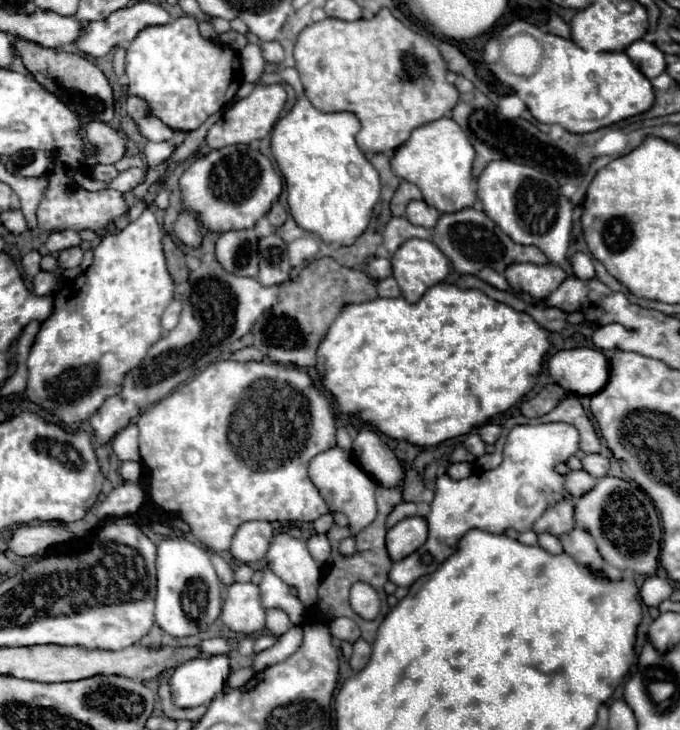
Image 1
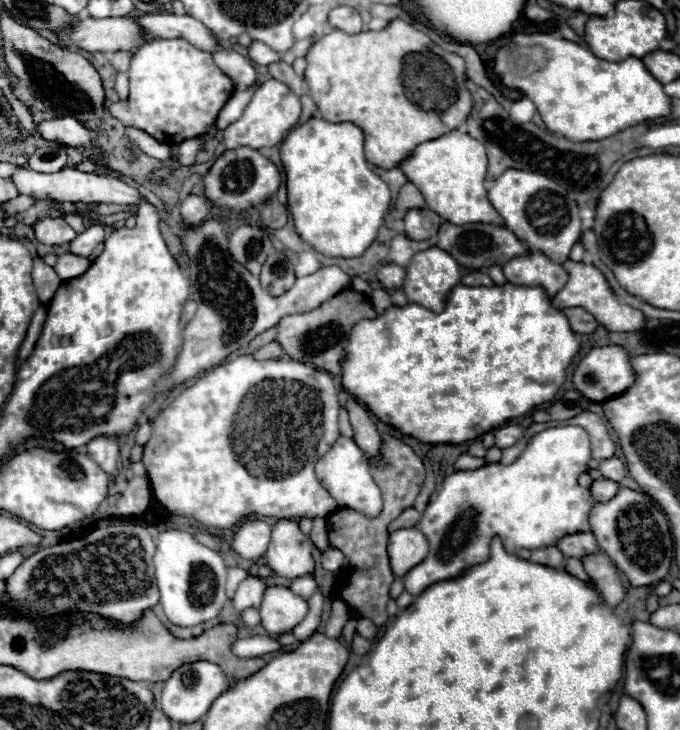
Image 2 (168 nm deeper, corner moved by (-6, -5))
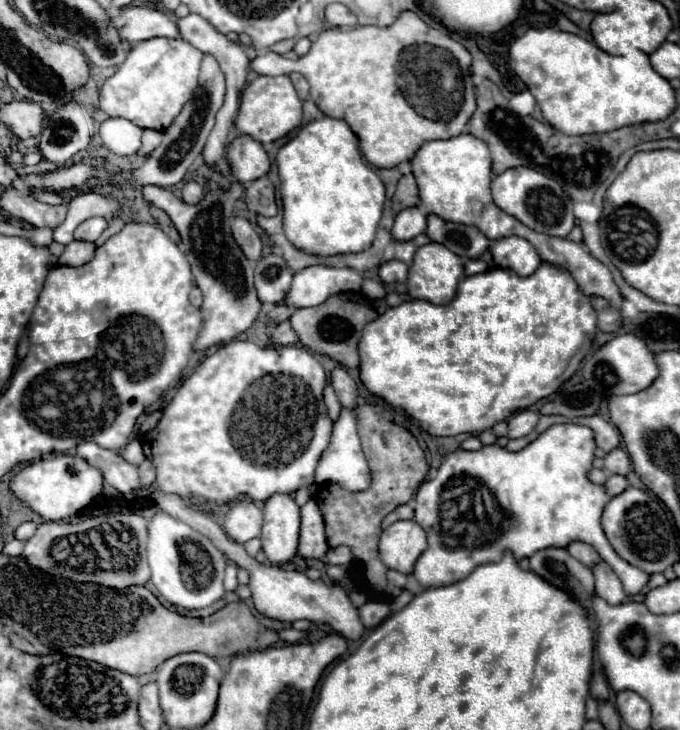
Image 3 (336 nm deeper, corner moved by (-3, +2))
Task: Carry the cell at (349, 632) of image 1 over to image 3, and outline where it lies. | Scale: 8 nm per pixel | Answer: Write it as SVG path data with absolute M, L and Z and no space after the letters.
M368 601L358 609L358 615L366 629L374 629L390 615L390 607L384 601Z

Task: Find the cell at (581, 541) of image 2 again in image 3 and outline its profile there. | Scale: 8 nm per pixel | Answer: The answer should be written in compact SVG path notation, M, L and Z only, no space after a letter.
M574 541L574 543L570 543L566 549L568 549L568 553L570 553L572 557L576 557L576 559L578 559L582 565L586 565L586 567L594 567L598 561L602 561L600 555L596 553L596 549L594 549L592 545L588 545L588 543Z

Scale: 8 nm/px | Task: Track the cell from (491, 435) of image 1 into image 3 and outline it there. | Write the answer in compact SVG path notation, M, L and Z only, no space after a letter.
M530 409L512 415L512 417L508 419L508 435L506 435L506 437L508 437L508 439L518 439L518 437L528 435L528 433L534 429L534 425L536 425L538 419L540 419L540 413L530 411Z

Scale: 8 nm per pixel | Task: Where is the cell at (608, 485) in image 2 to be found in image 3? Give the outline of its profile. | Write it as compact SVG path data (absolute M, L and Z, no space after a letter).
M610 475L608 481L604 483L604 489L606 489L606 493L608 493L610 497L622 493L626 487L628 487L628 481L626 481L622 475Z

